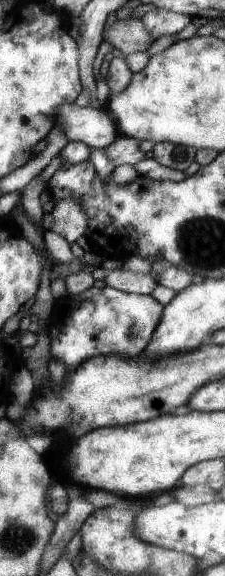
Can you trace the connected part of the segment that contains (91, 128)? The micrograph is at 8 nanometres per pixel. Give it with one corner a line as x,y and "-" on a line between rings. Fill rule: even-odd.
75,102
63,105
57,111
57,123
63,124
70,141
85,142
92,149
107,148
120,136
118,125
104,108
80,107

